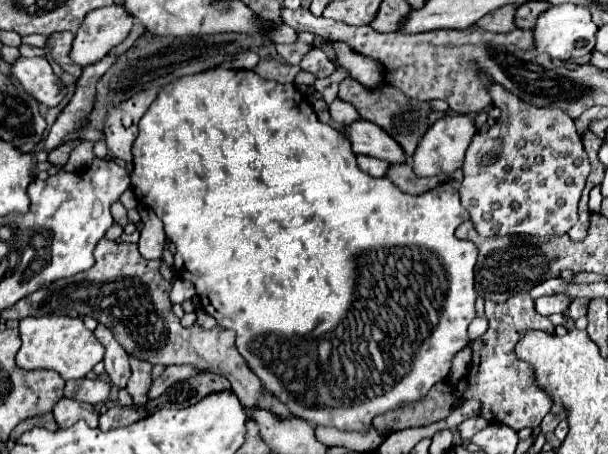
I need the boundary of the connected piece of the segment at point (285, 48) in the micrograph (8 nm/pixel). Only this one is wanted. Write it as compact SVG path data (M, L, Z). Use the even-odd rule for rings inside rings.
M292 42L292 44L274 44L276 52L280 54L280 58L288 64L300 64L302 56L312 48L310 44L304 42Z

